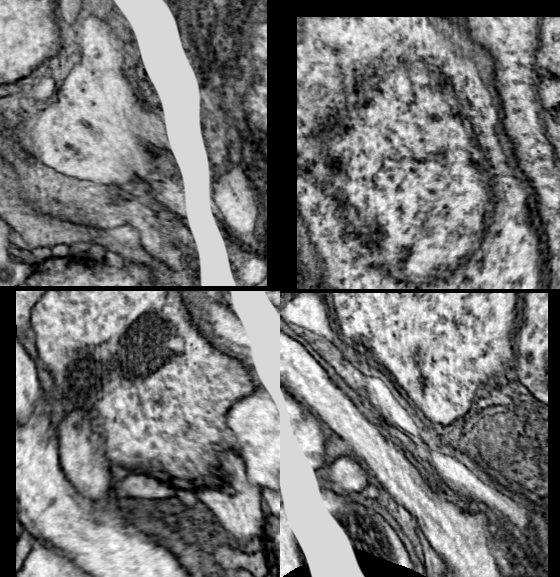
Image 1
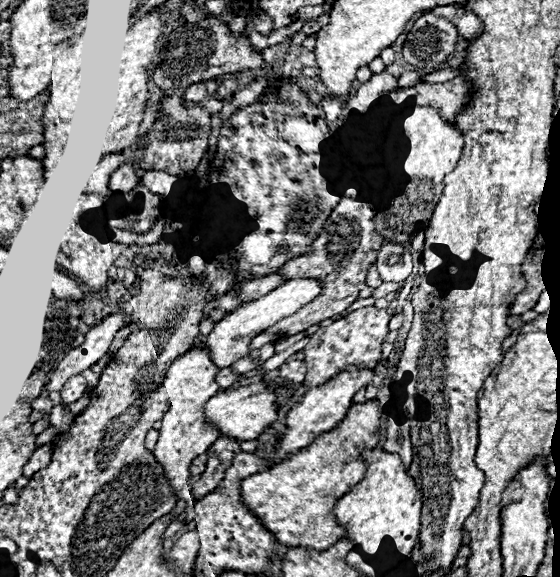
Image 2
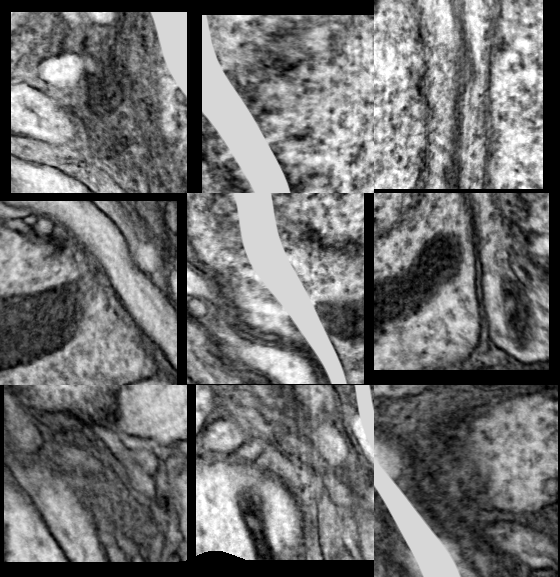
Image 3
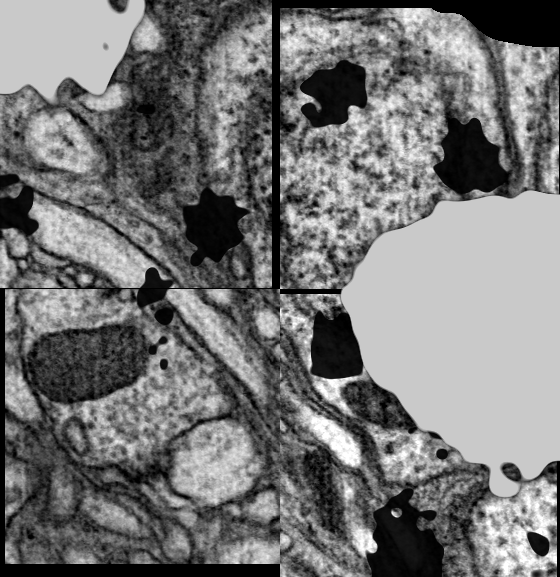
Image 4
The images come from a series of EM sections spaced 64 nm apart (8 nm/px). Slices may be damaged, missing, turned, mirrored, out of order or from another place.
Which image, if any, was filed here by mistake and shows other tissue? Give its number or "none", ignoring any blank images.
2

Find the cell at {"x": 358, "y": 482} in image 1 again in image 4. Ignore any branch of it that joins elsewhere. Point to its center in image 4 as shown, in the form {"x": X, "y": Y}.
{"x": 263, "y": 507}

